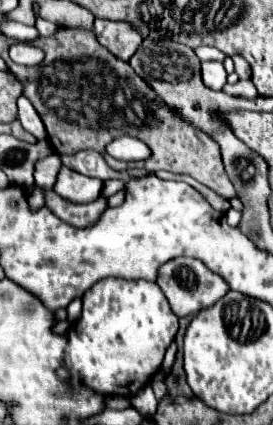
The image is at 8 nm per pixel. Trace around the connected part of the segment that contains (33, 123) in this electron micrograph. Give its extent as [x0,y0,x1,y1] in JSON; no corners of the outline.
[18,95,46,139]

